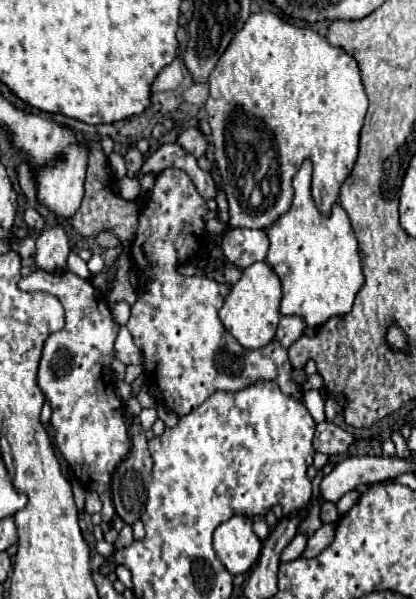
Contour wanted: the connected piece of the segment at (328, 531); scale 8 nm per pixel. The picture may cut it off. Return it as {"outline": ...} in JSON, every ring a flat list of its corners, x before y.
{"outline":[[325,524,321,526,311,538,309,538,309,544,305,548,305,552,301,554,301,558,315,558,319,556,319,552,331,544,331,536,335,534,335,524]]}

